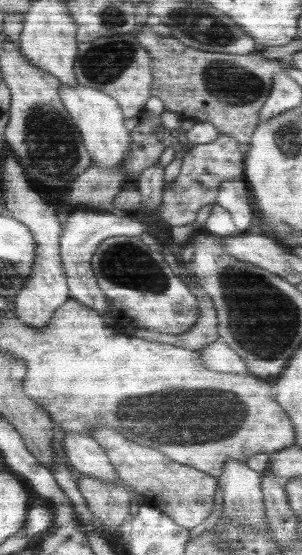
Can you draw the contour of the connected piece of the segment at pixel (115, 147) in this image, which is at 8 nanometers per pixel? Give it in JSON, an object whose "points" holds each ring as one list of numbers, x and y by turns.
{"points":[[61,84,59,98,80,132,80,137,91,157,92,165,108,169,122,165,131,143,118,102,107,93,80,84,74,87]]}

